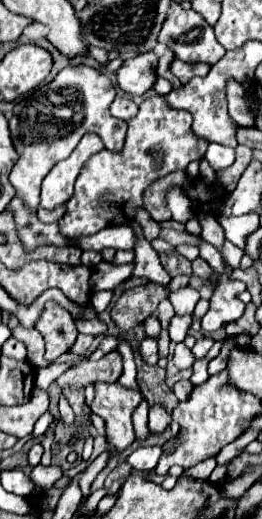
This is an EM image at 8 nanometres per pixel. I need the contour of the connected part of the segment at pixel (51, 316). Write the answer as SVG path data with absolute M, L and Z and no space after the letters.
M47 303L41 319L37 321L35 329L43 335L45 339L45 359L51 363L63 353L67 353L75 339L77 339L77 329L75 329L75 319L65 311L63 307L55 303Z

